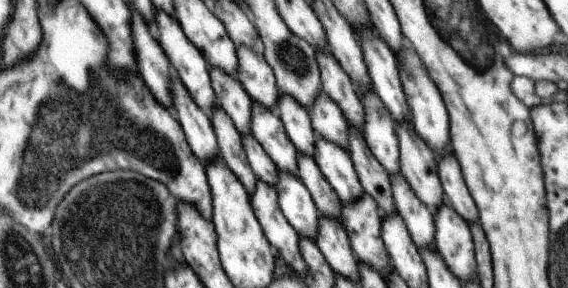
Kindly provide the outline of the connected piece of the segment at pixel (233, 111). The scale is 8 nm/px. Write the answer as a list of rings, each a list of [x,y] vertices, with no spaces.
[[[211,67],[211,78],[217,95],[217,103],[234,120],[243,137],[251,131],[253,99],[242,82],[223,69]]]

